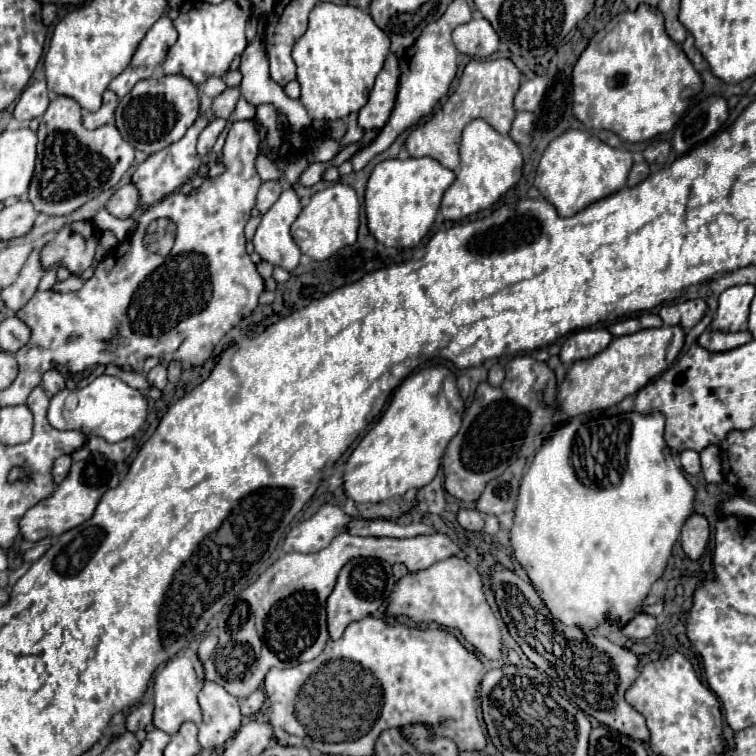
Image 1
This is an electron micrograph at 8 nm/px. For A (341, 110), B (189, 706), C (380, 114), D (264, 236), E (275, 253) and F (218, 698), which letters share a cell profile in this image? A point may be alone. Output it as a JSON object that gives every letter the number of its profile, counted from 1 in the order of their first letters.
{"A":1,"B":2,"C":3,"D":4,"E":4,"F":5}

